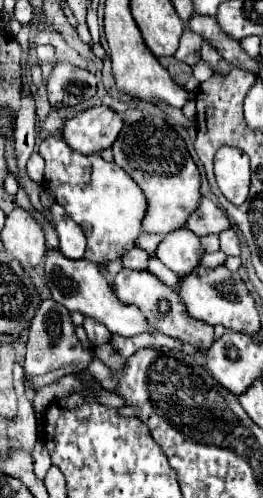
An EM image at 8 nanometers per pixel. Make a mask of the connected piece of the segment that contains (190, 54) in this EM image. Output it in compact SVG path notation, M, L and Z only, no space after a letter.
M188 29L184 31L184 37L180 39L180 47L178 51L174 53L174 57L178 61L184 61L188 63L190 67L194 67L198 61L200 61L200 51L202 51L202 43L204 39L196 33L188 33Z

